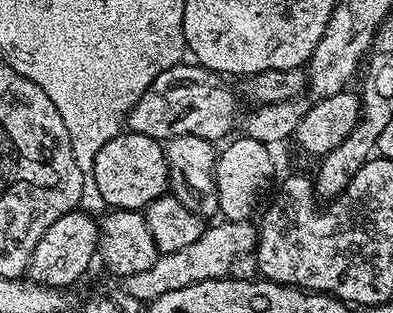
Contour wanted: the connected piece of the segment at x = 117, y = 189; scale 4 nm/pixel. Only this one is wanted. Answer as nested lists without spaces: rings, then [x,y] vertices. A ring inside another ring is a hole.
[[[122,130],[98,150],[90,180],[96,183],[97,194],[108,203],[109,209],[147,209],[150,202],[165,195],[170,188],[165,145],[146,134]]]

